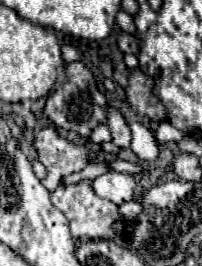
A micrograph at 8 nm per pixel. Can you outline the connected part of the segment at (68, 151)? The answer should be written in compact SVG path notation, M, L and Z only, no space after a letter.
M50 126L34 134L34 148L38 152L38 160L48 170L48 176L42 180L42 184L50 192L56 190L62 176L80 172L92 158L84 146L60 138Z

